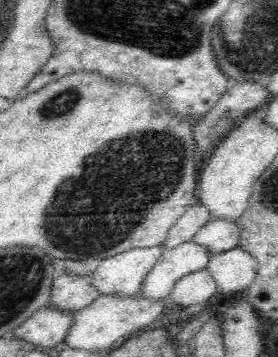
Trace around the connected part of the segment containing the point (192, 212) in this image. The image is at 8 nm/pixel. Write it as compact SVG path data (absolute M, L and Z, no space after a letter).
M201 201L190 205L185 213L170 227L163 249L172 248L192 240L199 229L212 218L209 210L201 204Z

